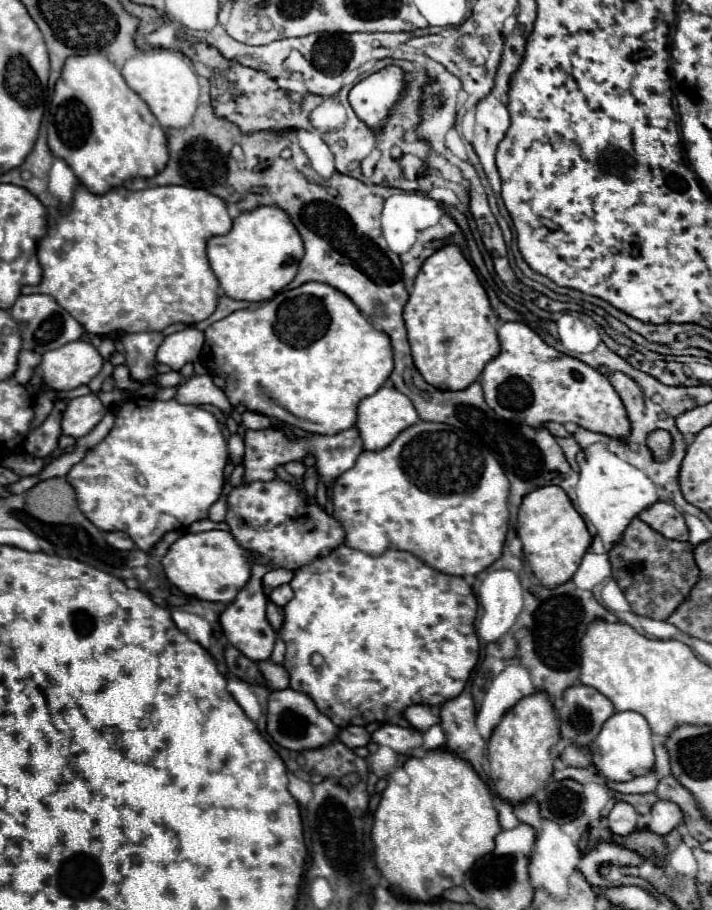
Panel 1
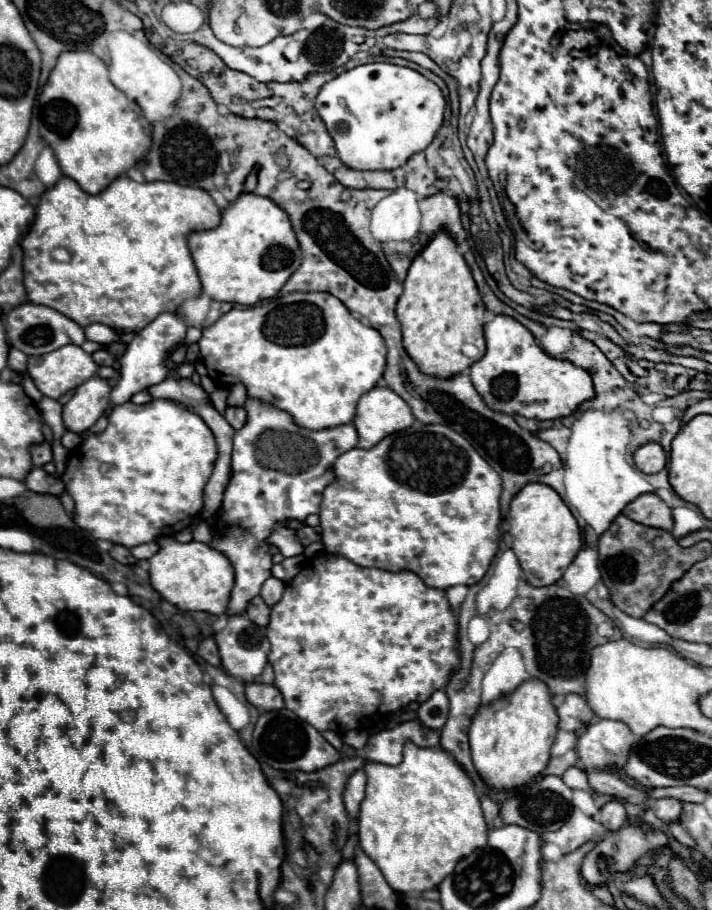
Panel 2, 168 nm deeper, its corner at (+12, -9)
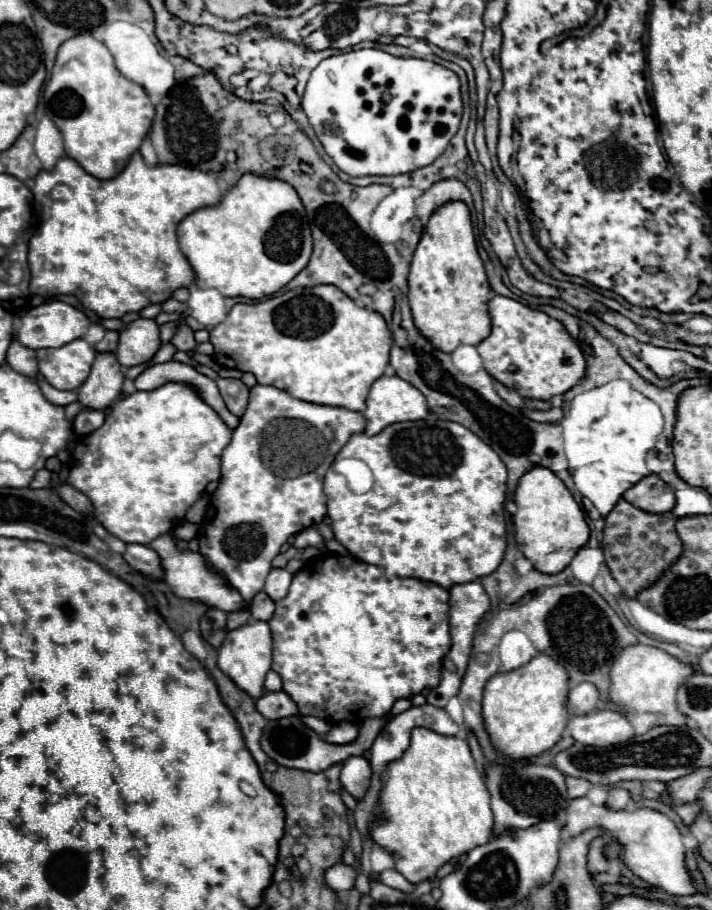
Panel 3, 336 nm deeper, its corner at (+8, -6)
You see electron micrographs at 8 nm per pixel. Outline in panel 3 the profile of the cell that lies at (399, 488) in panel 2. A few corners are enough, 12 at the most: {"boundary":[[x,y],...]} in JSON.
{"boundary":[[428,414],[338,452],[336,540],[450,590],[506,551],[507,469]]}

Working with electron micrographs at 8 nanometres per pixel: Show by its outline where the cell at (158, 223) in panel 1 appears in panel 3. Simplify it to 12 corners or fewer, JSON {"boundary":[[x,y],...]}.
{"boundary":[[208,172],[34,178],[30,290],[100,318],[194,282],[176,226]]}

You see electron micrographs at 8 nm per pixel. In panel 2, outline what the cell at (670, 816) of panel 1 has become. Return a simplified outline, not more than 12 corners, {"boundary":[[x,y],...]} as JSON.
{"boundary":[[658,799],[648,809],[664,823],[680,817],[682,803]]}

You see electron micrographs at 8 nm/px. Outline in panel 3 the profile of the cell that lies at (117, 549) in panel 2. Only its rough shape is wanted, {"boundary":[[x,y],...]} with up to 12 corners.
{"boundary":[[128,544],[124,560],[136,572],[160,580],[160,556],[150,546]]}

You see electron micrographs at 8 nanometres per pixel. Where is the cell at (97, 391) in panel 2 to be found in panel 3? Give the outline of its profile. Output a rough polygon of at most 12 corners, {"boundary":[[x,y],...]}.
{"boundary":[[98,352],[78,388],[84,408],[104,410],[122,392],[114,352]]}

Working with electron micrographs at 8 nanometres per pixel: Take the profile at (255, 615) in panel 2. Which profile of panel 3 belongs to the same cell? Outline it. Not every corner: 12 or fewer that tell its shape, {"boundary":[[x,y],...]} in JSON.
{"boundary":[[264,592],[250,602],[254,620],[270,620],[274,602]]}

